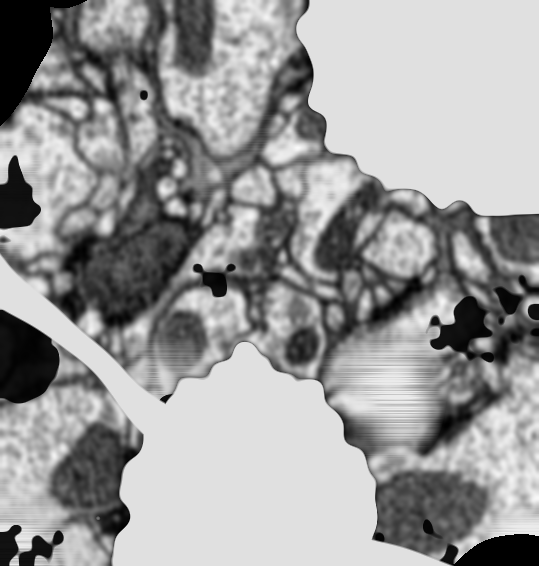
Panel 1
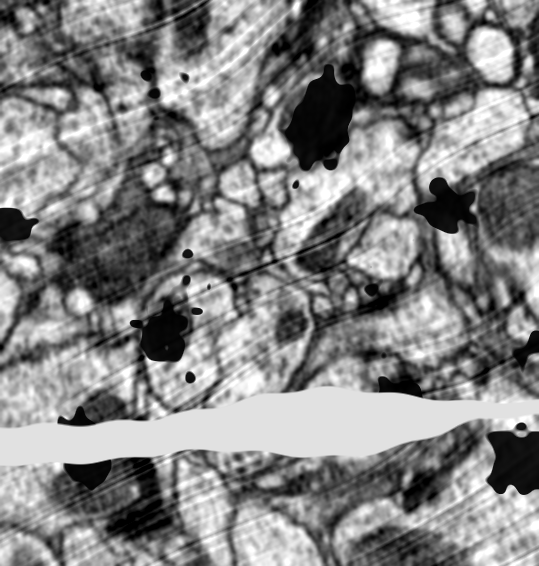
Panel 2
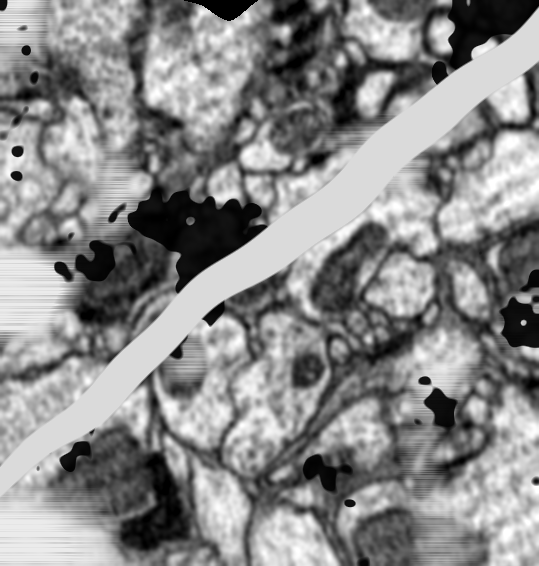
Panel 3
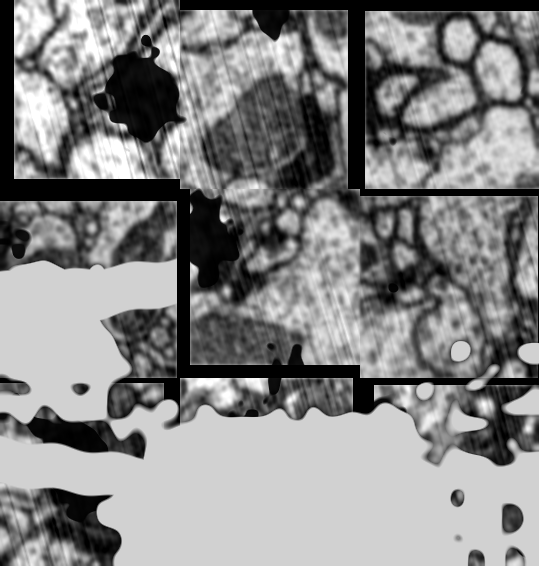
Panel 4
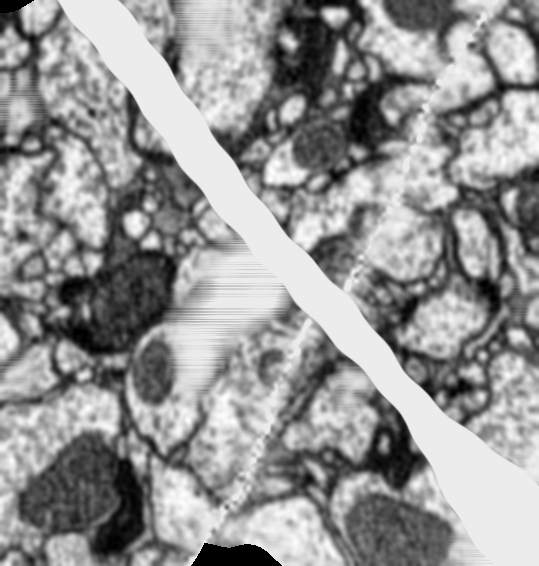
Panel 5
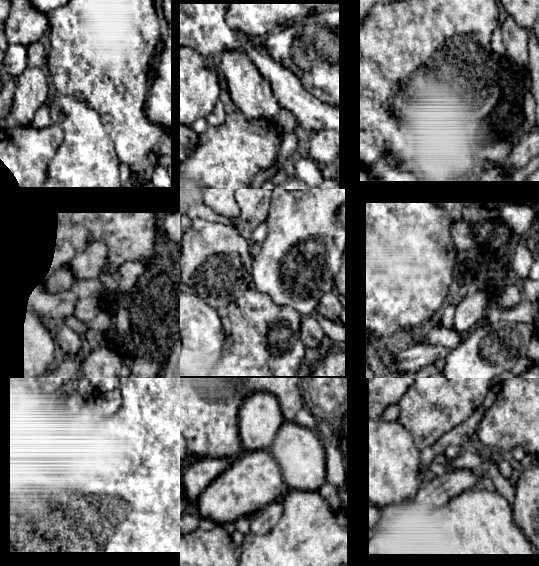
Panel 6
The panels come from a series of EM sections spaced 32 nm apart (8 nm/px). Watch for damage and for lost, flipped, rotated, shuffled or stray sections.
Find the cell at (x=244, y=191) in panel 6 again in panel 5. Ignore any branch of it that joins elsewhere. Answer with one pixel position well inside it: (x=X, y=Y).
(x=277, y=203)

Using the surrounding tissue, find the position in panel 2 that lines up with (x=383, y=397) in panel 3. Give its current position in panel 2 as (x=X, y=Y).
(x=368, y=354)

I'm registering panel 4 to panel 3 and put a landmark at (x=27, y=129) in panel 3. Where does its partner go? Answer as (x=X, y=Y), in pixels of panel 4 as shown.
(x=403, y=318)

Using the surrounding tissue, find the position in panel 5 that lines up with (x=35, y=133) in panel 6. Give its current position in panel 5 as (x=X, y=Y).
(x=25, y=157)

